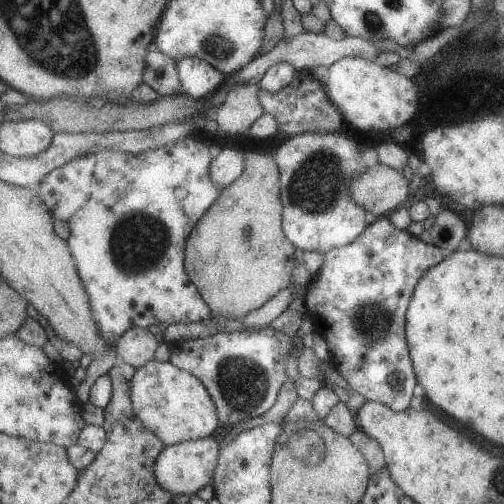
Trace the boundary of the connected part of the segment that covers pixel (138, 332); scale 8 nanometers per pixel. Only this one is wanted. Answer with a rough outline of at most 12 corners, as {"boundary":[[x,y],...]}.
{"boundary":[[132,327],[117,340],[118,358],[139,369],[160,336]]}

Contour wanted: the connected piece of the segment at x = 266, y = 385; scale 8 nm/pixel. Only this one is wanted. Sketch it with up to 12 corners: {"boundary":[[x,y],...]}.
{"boundary":[[270,325],[168,344],[226,426],[274,407],[295,337]]}

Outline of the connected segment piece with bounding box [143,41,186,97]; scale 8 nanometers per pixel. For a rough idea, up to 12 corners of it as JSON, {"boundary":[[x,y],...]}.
{"boundary":[[147,48],[143,82],[160,96],[186,94],[177,61]]}

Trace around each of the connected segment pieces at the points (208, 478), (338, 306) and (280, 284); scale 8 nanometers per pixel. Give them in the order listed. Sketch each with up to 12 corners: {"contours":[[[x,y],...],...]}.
{"contours":[[[212,437],[165,446],[157,483],[196,495],[213,480],[219,457]],[[390,218],[323,254],[301,290],[355,396],[418,384],[405,333],[444,251]],[[273,154],[194,225],[185,269],[216,318],[295,287]]]}

